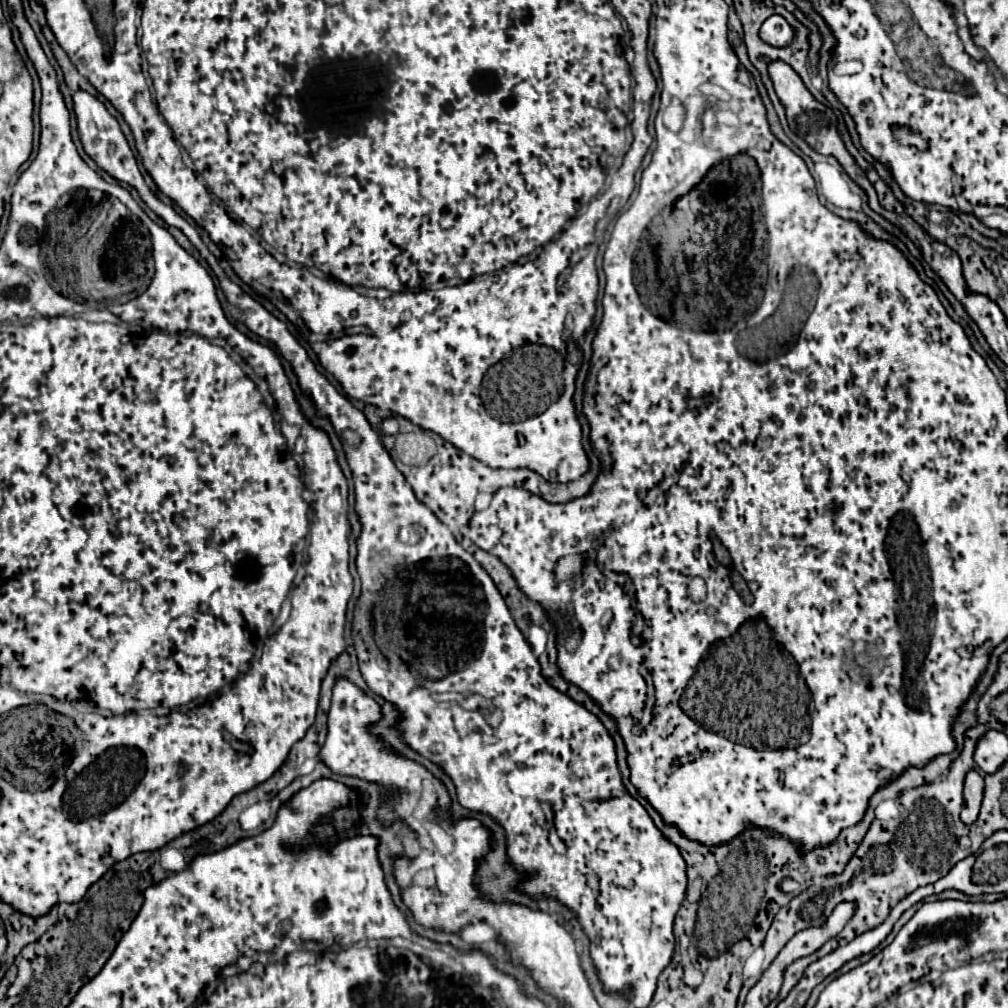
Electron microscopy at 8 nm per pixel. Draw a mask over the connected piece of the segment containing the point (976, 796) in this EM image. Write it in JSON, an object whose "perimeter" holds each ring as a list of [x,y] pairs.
{"perimeter":[[[977,770],[967,772],[965,784],[963,784],[963,798],[965,798],[965,804],[961,810],[961,820],[965,824],[973,824],[977,820],[981,798],[983,798],[983,776]]]}

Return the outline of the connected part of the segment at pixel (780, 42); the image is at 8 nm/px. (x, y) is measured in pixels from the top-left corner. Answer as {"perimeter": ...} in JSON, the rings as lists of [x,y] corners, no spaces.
{"perimeter":[[[769,16],[761,26],[761,38],[771,46],[787,46],[793,38],[793,28],[781,16]]]}

